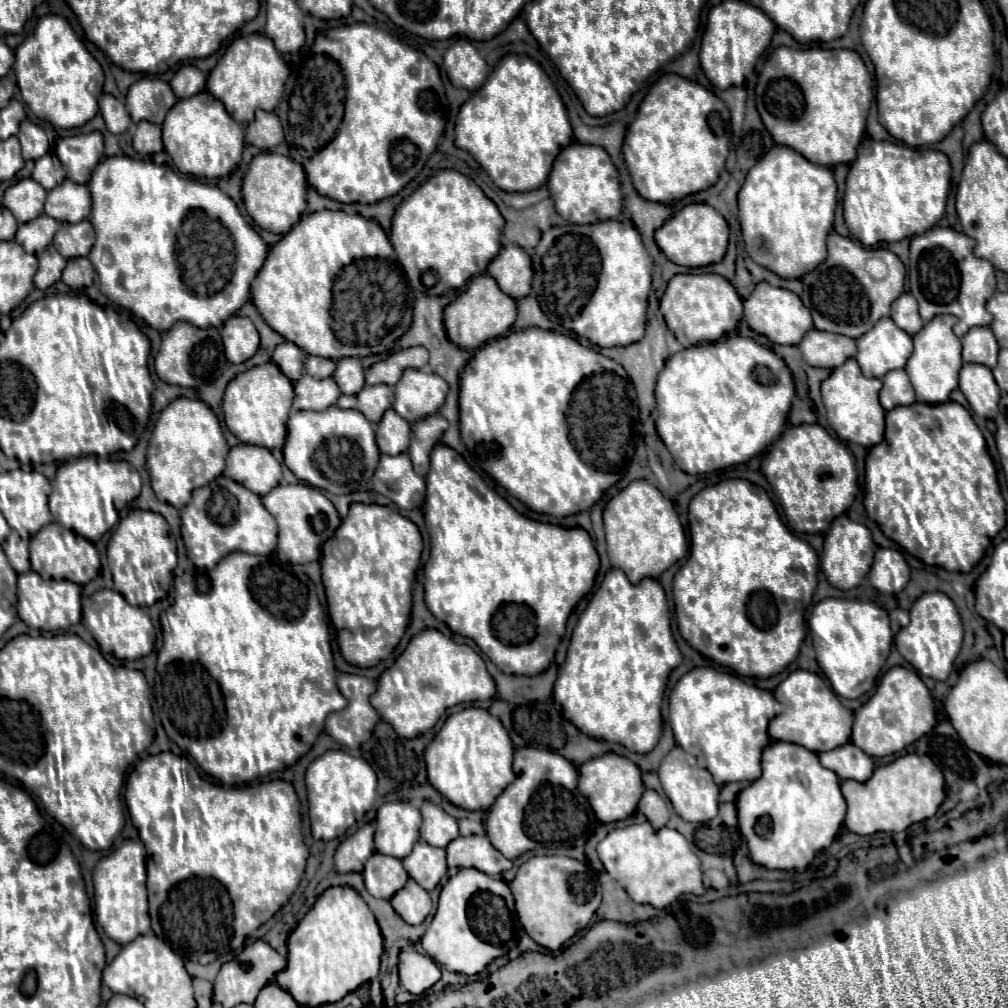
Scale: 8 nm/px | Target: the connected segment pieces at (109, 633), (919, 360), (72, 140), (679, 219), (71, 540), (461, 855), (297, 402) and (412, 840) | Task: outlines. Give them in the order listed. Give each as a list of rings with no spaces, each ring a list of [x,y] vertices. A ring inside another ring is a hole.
[[[99,589],[91,597],[82,600],[81,623],[95,637],[103,653],[109,653],[117,659],[139,659],[153,651],[155,629],[145,609],[129,605],[121,593],[113,589]]]
[[[949,315],[933,317],[931,321],[927,321],[923,325],[923,329],[919,333],[913,335],[915,349],[905,365],[905,371],[909,373],[917,401],[921,401],[921,403],[929,403],[929,405],[943,403],[949,399],[949,393],[957,387],[957,377],[959,377],[959,369],[961,369],[961,341],[951,329],[955,325],[955,321],[957,319],[949,317]]]
[[[99,131],[85,135],[71,135],[57,141],[55,155],[69,171],[69,179],[77,183],[87,183],[93,167],[103,153],[103,137]]]
[[[689,203],[671,219],[667,219],[657,231],[655,241],[659,249],[677,265],[685,267],[707,267],[723,259],[727,251],[729,227],[727,221],[707,203]]]
[[[49,523],[31,537],[31,569],[41,573],[45,579],[67,579],[85,585],[98,575],[100,567],[99,553],[94,544],[71,530],[65,530],[59,523]]]
[[[487,835],[457,837],[447,845],[447,863],[449,867],[475,867],[487,875],[497,875],[513,867],[511,859],[499,853]]]
[[[305,373],[301,377],[301,381],[295,383],[293,409],[321,411],[321,409],[327,409],[329,405],[335,405],[339,395],[341,395],[341,391],[337,389],[337,383],[331,377],[315,379]]]
[[[409,801],[383,803],[375,819],[375,849],[379,853],[403,859],[419,839],[421,811]]]

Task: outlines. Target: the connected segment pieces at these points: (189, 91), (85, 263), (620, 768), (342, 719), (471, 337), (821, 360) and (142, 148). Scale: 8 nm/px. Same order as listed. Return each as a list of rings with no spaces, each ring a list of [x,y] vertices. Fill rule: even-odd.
[[[183,65],[169,83],[173,93],[177,93],[179,99],[185,99],[205,91],[205,81],[207,77],[201,69],[197,69],[195,65]]]
[[[75,257],[69,259],[65,269],[63,269],[63,281],[71,289],[83,289],[93,285],[95,279],[95,269],[87,257]]]
[[[605,753],[605,755],[593,757],[587,763],[583,763],[579,767],[579,789],[581,789],[581,795],[589,799],[597,819],[603,823],[627,819],[635,811],[645,791],[639,767],[627,757],[617,755],[617,753]]]
[[[339,673],[337,687],[345,695],[347,707],[327,717],[325,731],[337,743],[349,749],[357,749],[363,741],[369,739],[373,725],[379,721],[377,711],[369,703],[369,697],[375,693],[377,683],[361,675]]]
[[[487,273],[475,275],[467,283],[467,289],[451,305],[445,307],[447,335],[455,345],[459,345],[463,349],[477,349],[477,347],[485,345],[489,339],[495,339],[495,337],[507,333],[511,329],[511,325],[515,323],[515,317],[517,317],[515,299],[511,299],[507,293],[503,293],[499,289],[497,281],[493,281],[493,277],[489,277]]]
[[[817,329],[805,333],[805,337],[799,343],[799,349],[805,363],[825,369],[835,369],[837,365],[843,365],[845,359],[853,357],[857,351],[855,339]]]
[[[141,121],[135,127],[135,135],[133,135],[133,147],[137,153],[141,155],[153,155],[163,151],[163,141],[161,141],[161,127],[153,125],[149,121]]]

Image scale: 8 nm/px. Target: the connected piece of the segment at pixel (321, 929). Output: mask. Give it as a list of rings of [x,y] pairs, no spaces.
[[[329,887],[291,931],[287,949],[287,967],[277,973],[277,985],[299,1005],[317,1007],[341,1001],[347,993],[378,976],[383,937],[371,909],[353,887]]]

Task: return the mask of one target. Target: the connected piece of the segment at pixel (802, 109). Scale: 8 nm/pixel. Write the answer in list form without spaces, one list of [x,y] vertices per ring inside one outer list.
[[[777,47],[765,61],[765,67],[759,73],[755,87],[755,107],[761,115],[763,125],[775,139],[775,143],[791,147],[793,151],[801,153],[805,159],[825,167],[855,161],[857,145],[861,143],[866,133],[871,99],[873,99],[871,75],[859,53],[849,49]]]

